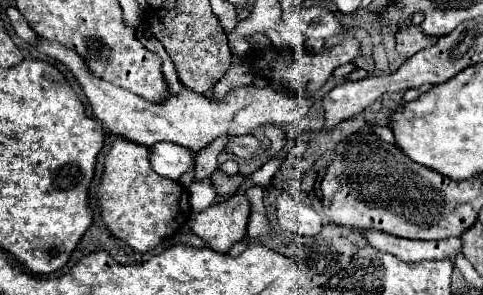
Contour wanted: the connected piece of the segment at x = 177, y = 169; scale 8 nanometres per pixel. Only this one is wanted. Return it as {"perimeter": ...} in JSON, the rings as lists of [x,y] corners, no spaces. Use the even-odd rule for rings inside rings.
{"perimeter":[[[160,141],[150,147],[150,163],[158,175],[178,181],[180,175],[192,167],[192,157],[186,147]]]}

